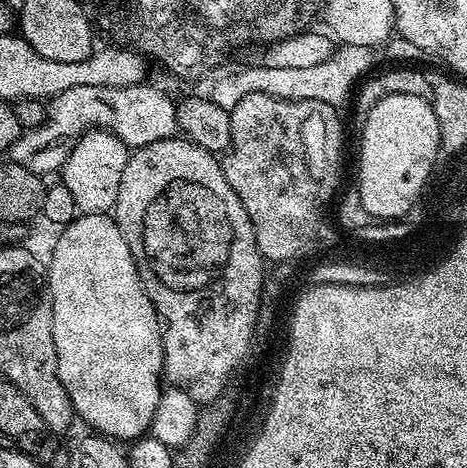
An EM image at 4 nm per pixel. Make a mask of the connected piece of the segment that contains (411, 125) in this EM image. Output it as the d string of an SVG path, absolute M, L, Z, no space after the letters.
M390 94L377 102L362 122L357 181L361 201L371 214L395 214L410 205L413 191L419 190L421 176L427 174L429 159L438 149L435 133L439 125L435 109L421 96Z

